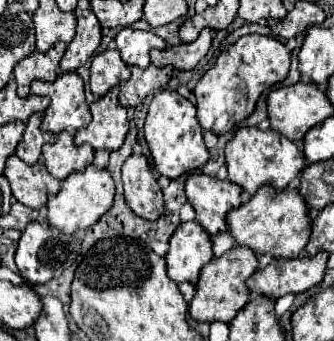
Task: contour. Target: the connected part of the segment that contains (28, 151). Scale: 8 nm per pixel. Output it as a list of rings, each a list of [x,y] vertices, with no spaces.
[[[33,114],[27,122],[27,128],[25,128],[25,134],[23,134],[23,140],[21,144],[17,146],[17,156],[25,162],[25,164],[35,164],[41,156],[41,148],[49,142],[55,140],[53,134],[49,132],[43,132],[41,128],[41,116],[39,114]]]

